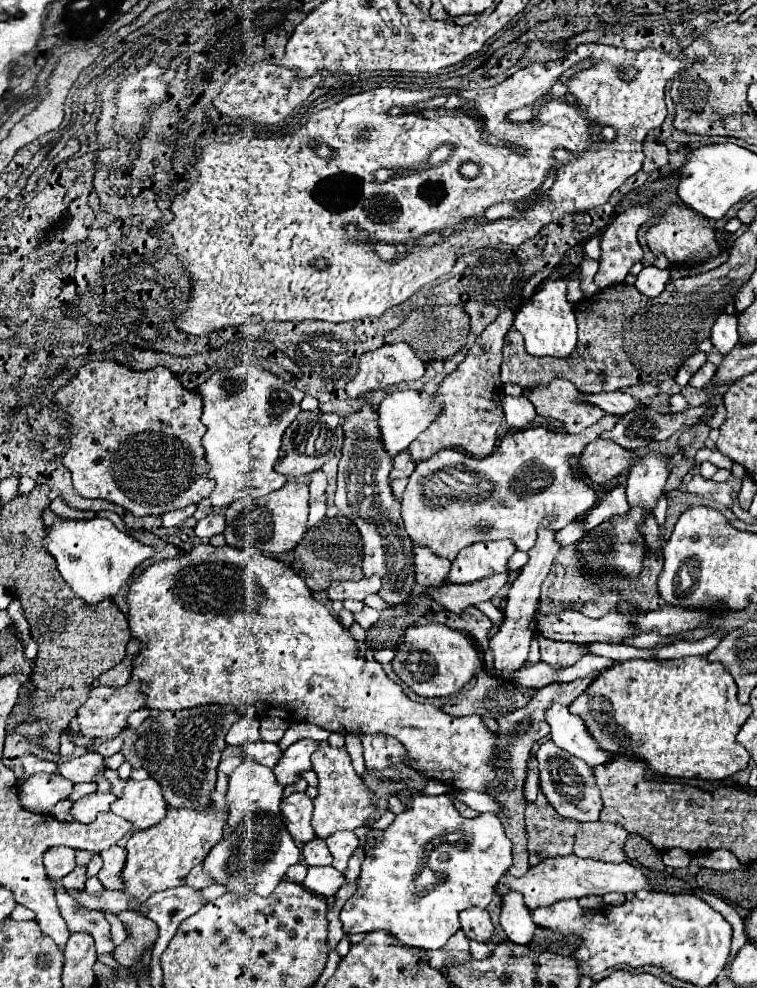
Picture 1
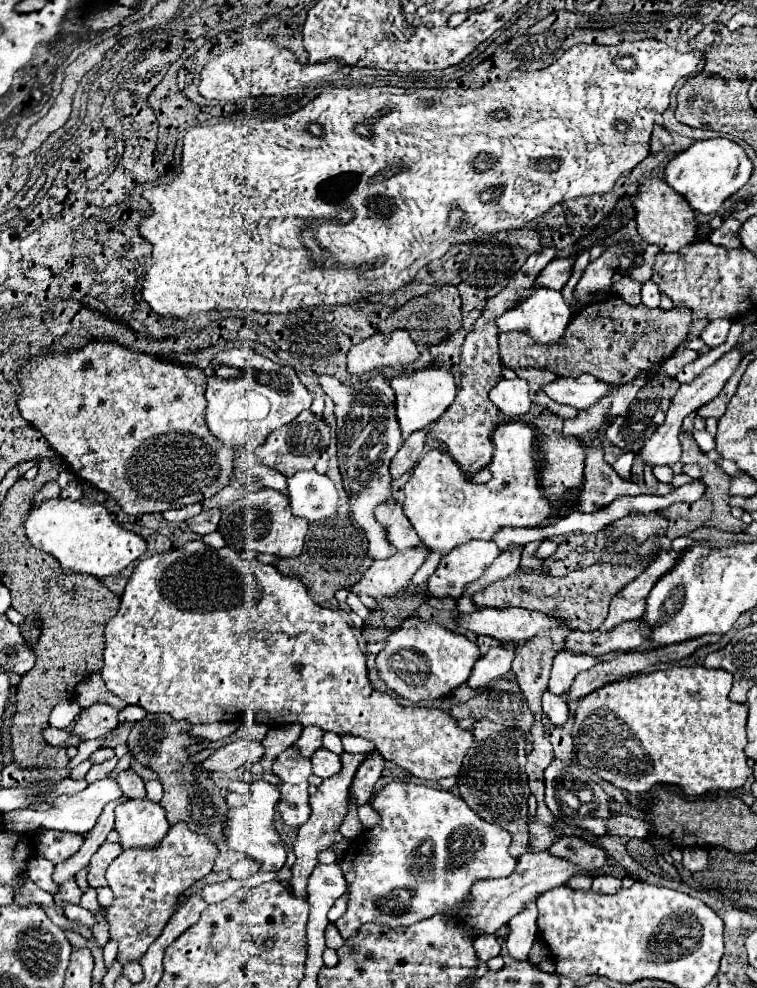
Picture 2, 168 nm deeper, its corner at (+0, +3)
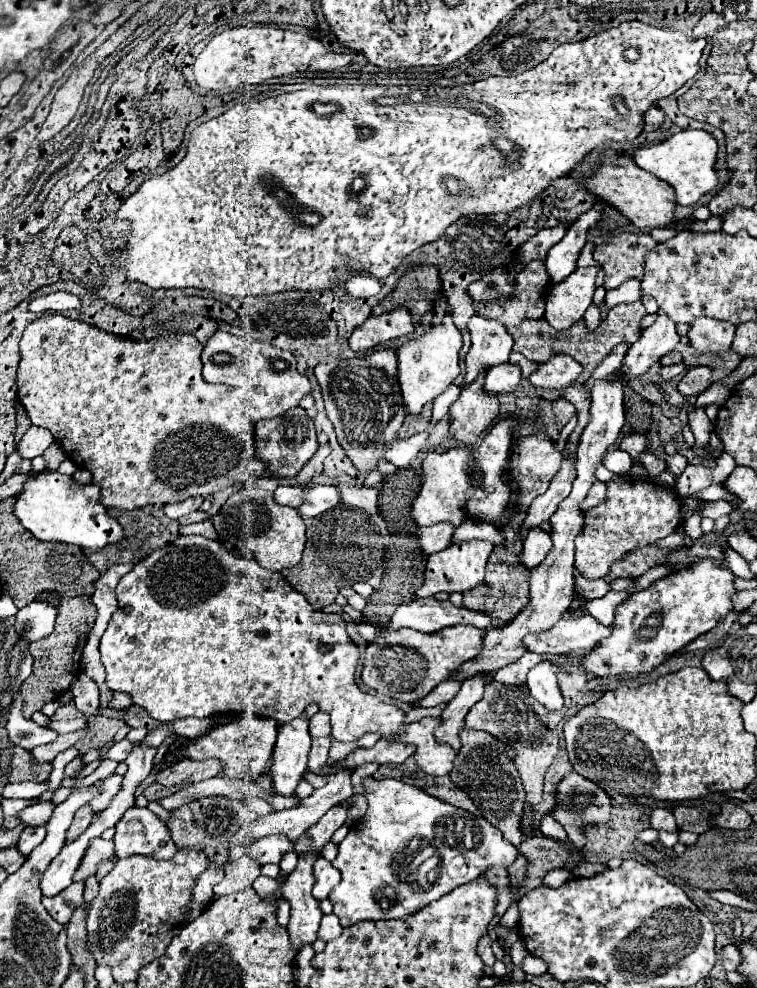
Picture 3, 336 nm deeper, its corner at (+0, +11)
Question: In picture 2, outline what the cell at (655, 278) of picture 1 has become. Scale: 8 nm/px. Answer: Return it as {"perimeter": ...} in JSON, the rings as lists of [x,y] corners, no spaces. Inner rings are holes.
{"perimeter":[[[653,280],[643,282],[641,302],[643,302],[645,306],[649,306],[649,308],[657,308],[657,306],[659,306],[659,288],[657,288],[657,284],[653,284]]]}

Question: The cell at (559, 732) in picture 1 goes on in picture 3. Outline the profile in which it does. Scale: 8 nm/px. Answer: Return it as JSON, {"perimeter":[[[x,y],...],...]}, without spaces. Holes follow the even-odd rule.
{"perimeter":[[[541,662],[527,674],[527,688],[537,702],[541,702],[547,710],[561,710],[563,708],[563,696],[557,686],[555,668],[551,662]]]}

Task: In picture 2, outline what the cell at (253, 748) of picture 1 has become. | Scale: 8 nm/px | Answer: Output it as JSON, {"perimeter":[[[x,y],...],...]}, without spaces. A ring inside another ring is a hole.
{"perimeter":[[[237,740],[213,752],[201,766],[203,770],[209,770],[209,772],[231,772],[231,770],[243,768],[245,764],[259,762],[263,754],[265,754],[265,748],[261,742]]]}

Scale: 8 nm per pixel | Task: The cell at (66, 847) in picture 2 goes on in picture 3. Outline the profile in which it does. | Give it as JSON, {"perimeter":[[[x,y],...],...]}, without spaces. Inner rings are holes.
{"perimeter":[[[85,804],[83,808],[79,808],[77,814],[75,814],[75,818],[73,818],[73,824],[71,824],[69,832],[67,832],[67,842],[77,840],[87,830],[87,826],[93,822],[93,818],[95,818],[95,812],[93,812],[93,808],[89,804]]]}

